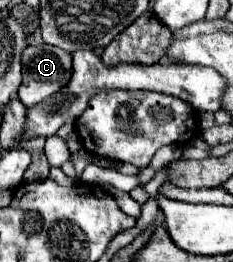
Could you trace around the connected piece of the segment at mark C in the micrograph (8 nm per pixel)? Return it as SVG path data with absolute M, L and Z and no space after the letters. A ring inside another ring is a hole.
M29 46L23 52L23 84L19 100L31 108L57 94L73 74L73 56L57 46Z

